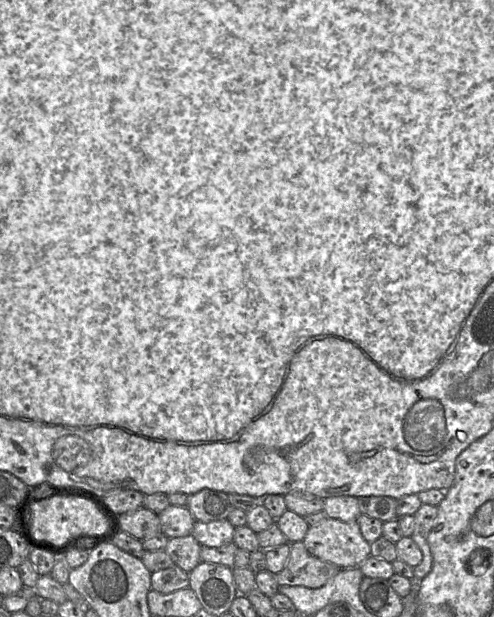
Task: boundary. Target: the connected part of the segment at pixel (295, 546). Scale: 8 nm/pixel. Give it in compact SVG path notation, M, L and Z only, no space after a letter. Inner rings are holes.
M303 541L290 543L288 561L278 574L279 586L302 586L317 589L334 577L340 568L309 553Z

